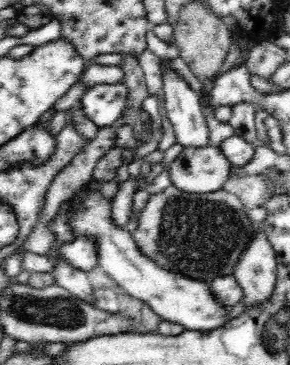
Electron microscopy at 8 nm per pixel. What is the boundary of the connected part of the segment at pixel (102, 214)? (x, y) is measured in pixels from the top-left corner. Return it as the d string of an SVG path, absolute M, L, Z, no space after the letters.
M89 183L76 190L78 198L69 199L66 208L66 223L76 237L88 237L94 241L98 253L98 265L122 287L125 294L138 302L144 302L152 308L154 314L174 324L181 324L189 331L211 331L228 322L226 316L230 310L216 303L214 295L206 282L190 279L181 274L162 268L152 257L142 252L136 239L131 235L131 226L122 228L113 220L113 199L105 196Z

